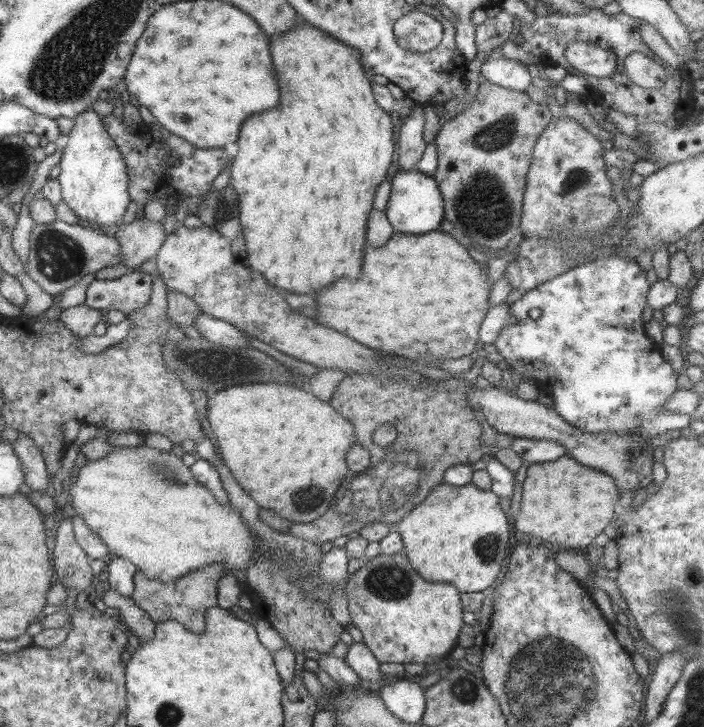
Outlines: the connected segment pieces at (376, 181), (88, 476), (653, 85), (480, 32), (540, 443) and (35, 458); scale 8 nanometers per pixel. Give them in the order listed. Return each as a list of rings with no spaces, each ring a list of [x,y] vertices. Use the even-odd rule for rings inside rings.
[[[300,21],[293,28],[271,36],[269,38],[269,50],[275,66],[275,76],[277,76],[277,86],[279,86],[279,106],[275,110],[263,112],[271,116],[249,116],[239,130],[237,146],[239,152],[235,154],[229,167],[229,182],[233,192],[237,194],[239,223],[245,248],[247,264],[255,272],[261,272],[266,282],[281,292],[291,294],[309,294],[309,292],[319,292],[321,288],[327,288],[329,284],[335,284],[341,278],[357,278],[361,276],[361,256],[363,256],[363,246],[365,246],[365,222],[367,214],[372,209],[373,196],[377,186],[385,180],[385,173],[391,164],[393,156],[393,124],[390,113],[385,113],[373,99],[371,93],[371,79],[367,78],[361,62],[359,52],[355,48],[345,46],[337,40],[333,40],[329,34],[309,26],[307,22]]]
[[[145,444],[114,447],[99,460],[87,460],[73,478],[68,485],[67,499],[71,500],[75,514],[81,516],[89,530],[105,544],[108,558],[129,560],[137,572],[150,580],[173,582],[205,564],[219,564],[223,574],[235,576],[238,572],[245,573],[253,556],[257,556],[255,536],[249,533],[237,510],[217,503],[211,492],[193,478],[181,458],[170,451],[159,451]]]
[[[640,52],[629,53],[625,58],[624,72],[633,84],[643,89],[654,90],[669,83],[661,64]]]
[[[501,10],[494,17],[487,17],[476,28],[477,31],[474,33],[476,52],[493,54],[498,45],[508,40],[513,28],[513,16]]]
[[[513,438],[509,449],[517,453],[521,460],[529,464],[551,462],[566,454],[563,445],[550,440],[533,440],[525,438]]]
[[[19,433],[10,444],[17,459],[19,459],[19,463],[21,463],[25,486],[28,486],[33,492],[45,493],[51,475],[45,469],[41,451],[35,446],[31,438],[25,436],[25,433]]]

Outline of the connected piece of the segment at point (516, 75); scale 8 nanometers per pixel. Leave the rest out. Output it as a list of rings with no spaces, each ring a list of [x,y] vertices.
[[[491,55],[486,58],[480,66],[480,76],[500,88],[517,92],[524,92],[531,85],[527,66],[503,56]]]

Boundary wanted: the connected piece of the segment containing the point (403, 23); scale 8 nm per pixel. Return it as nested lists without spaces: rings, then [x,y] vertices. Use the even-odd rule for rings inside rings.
[[[413,10],[393,23],[395,43],[409,52],[427,52],[441,40],[441,23],[427,13]]]

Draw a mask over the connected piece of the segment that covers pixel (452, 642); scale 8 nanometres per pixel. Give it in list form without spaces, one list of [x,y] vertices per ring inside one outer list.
[[[379,553],[375,557],[363,559],[361,567],[346,580],[346,602],[350,624],[355,626],[363,636],[362,644],[371,654],[382,662],[395,664],[435,663],[441,660],[443,654],[453,651],[458,646],[458,636],[462,621],[462,607],[459,594],[453,586],[443,583],[429,583],[423,581],[413,572],[401,554]]]

